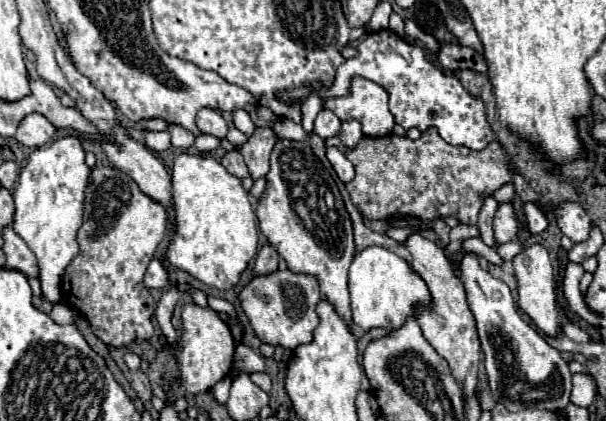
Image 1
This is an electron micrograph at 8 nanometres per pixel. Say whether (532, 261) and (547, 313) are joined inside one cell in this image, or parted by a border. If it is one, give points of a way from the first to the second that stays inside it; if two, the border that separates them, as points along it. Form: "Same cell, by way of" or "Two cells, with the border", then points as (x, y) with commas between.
Same cell, by way of (537, 288)

